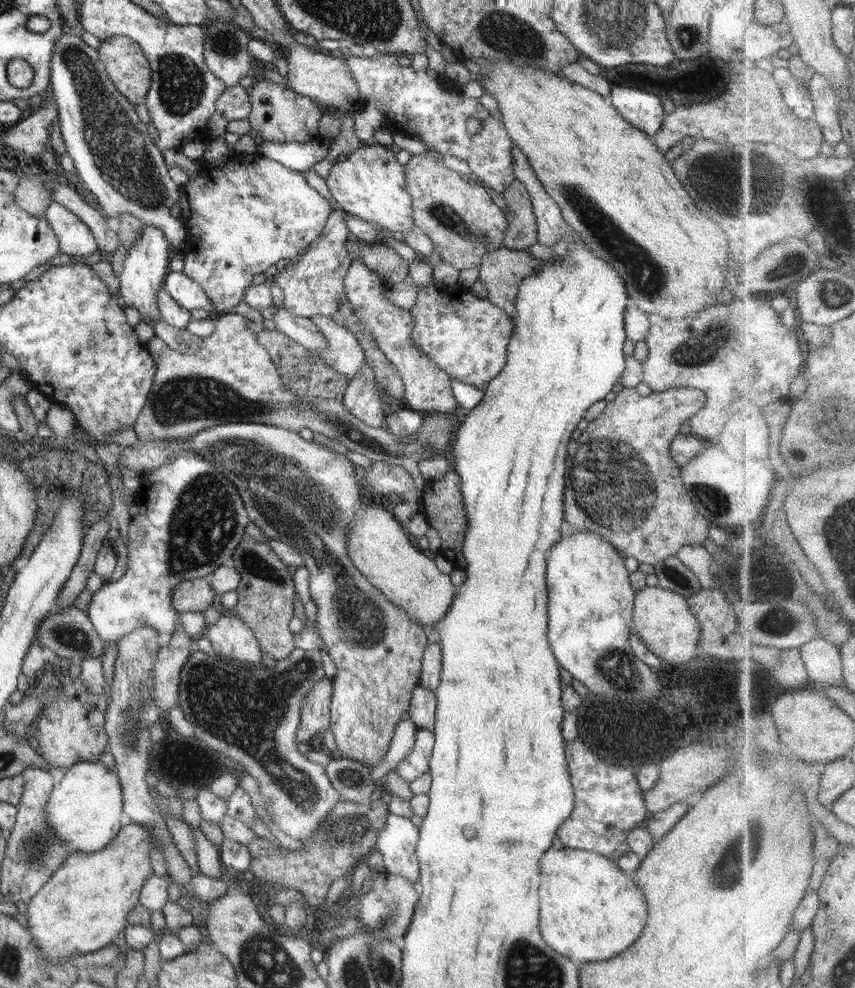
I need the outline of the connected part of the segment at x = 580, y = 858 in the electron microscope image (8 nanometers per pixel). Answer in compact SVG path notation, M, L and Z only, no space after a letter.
M550 847L546 854L542 855L540 859L540 932L544 936L544 940L550 944L550 948L554 948L558 954L562 956L568 956L570 960L574 960L576 965L580 965L580 962L598 962L598 960L608 960L608 958L614 958L618 956L620 952L624 952L630 944L636 942L636 938L642 934L642 928L645 927L649 912L648 905L646 904L646 897L642 892L642 889L638 884L634 882L631 875L626 874L613 860L610 860L607 856L602 856L597 852L576 850L573 848L564 847L561 850L555 847Z

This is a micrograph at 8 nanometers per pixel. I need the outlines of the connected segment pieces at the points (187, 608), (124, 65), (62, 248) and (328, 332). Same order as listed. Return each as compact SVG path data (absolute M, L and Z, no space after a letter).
M199 577L177 584L171 599L178 612L204 613L208 606L218 605L218 597L207 577Z
M126 36L101 40L98 51L114 87L134 106L145 104L151 86L151 68L142 48Z
M52 201L45 217L59 244L59 253L70 257L88 257L99 250L89 226L64 205Z
M314 315L309 318L318 330L325 336L327 347L320 353L314 354L349 381L363 370L365 354L358 340L345 325L337 324L332 317Z

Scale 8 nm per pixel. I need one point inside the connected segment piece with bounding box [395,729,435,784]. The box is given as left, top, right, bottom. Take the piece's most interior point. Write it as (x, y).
(416, 762)

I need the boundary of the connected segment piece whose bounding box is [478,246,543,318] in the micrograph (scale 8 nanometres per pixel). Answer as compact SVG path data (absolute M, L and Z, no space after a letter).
M502 247L487 252L478 266L479 279L487 286L488 294L486 299L496 307L507 312L512 318L516 314L514 303L516 303L518 287L520 283L534 274L543 265L543 260L530 256L526 249L521 251L510 250Z

